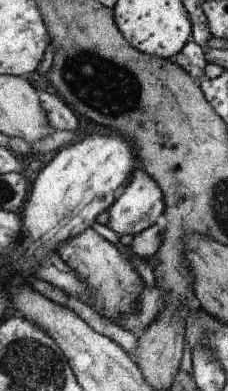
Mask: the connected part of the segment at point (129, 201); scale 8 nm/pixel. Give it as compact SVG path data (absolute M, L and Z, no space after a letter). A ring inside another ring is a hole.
M136 169L124 193L108 210L108 227L120 237L139 234L165 212L165 197L159 183L144 169Z

